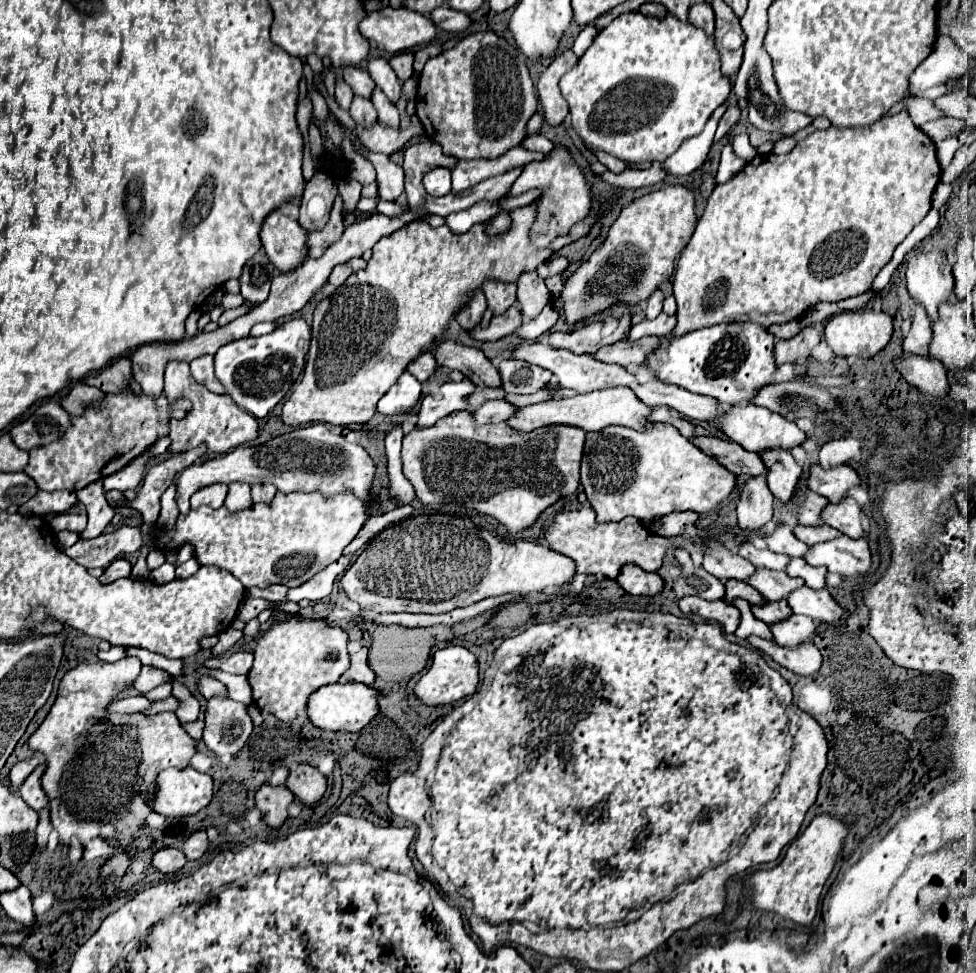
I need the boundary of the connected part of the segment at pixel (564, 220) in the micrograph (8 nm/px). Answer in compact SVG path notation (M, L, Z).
M554 148L544 162L530 162L524 166L522 174L514 182L512 190L508 196L518 196L526 190L548 186L546 192L538 200L538 218L532 228L532 240L540 248L550 244L556 236L566 234L578 220L586 218L586 212L590 212L590 206L594 202L594 194L590 190L590 178L580 170L580 166L574 162L570 152L566 148Z

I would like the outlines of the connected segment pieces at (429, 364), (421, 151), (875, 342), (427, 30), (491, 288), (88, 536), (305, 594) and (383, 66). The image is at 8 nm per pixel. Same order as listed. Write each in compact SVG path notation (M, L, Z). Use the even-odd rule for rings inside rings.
M428 352L426 354L420 354L416 360L414 360L414 364L410 362L410 366L406 368L418 382L426 382L432 374L434 374L434 370L436 370L436 364L434 364L434 356L430 356Z
M428 138L414 144L412 150L404 152L404 174L406 174L406 194L408 194L408 206L420 208L422 200L426 198L426 190L422 186L422 178L426 170L440 166L440 168L452 169L457 158L442 156L439 144L430 142Z
M854 310L854 312L842 312L834 314L824 328L824 340L834 350L836 356L860 356L860 358L872 358L876 352L880 352L892 336L892 318L884 312L872 312L872 310Z
M382 8L370 12L358 24L360 34L386 50L400 54L418 44L428 44L436 36L436 26L430 18L406 8Z
M486 280L482 284L482 292L486 296L488 310L492 310L494 316L506 312L516 302L516 282Z
M94 482L82 490L76 492L78 502L86 506L88 512L88 524L86 528L78 534L80 540L92 540L102 534L102 530L108 526L108 522L114 516L114 508L108 506L108 500L102 490L102 482Z
M342 556L338 562L326 566L324 570L320 570L316 576L310 578L310 582L304 582L296 588L292 588L284 602L300 602L300 600L310 600L310 602L318 602L322 598L326 598L332 592L334 580L338 578L338 574L342 574L350 564L352 564L354 556Z
M370 58L368 72L370 72L372 80L376 82L376 86L380 86L384 90L384 94L390 98L390 102L396 102L400 96L400 82L398 82L394 70L390 68L388 60L386 58Z

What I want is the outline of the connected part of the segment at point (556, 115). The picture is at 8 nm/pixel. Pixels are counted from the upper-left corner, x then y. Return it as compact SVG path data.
M566 50L554 56L552 64L540 74L536 88L538 88L540 104L544 108L544 118L550 126L560 126L568 114L568 104L560 94L558 82L564 76L564 72L568 72L574 66L574 62L578 62L578 56L572 50Z

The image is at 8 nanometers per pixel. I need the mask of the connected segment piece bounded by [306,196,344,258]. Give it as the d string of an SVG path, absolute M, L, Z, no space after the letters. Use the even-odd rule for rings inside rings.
M336 196L328 224L322 230L316 230L316 232L308 234L306 256L308 258L318 258L330 244L334 244L334 240L338 240L338 236L342 236L342 232L344 232L344 224L342 224L342 198Z

